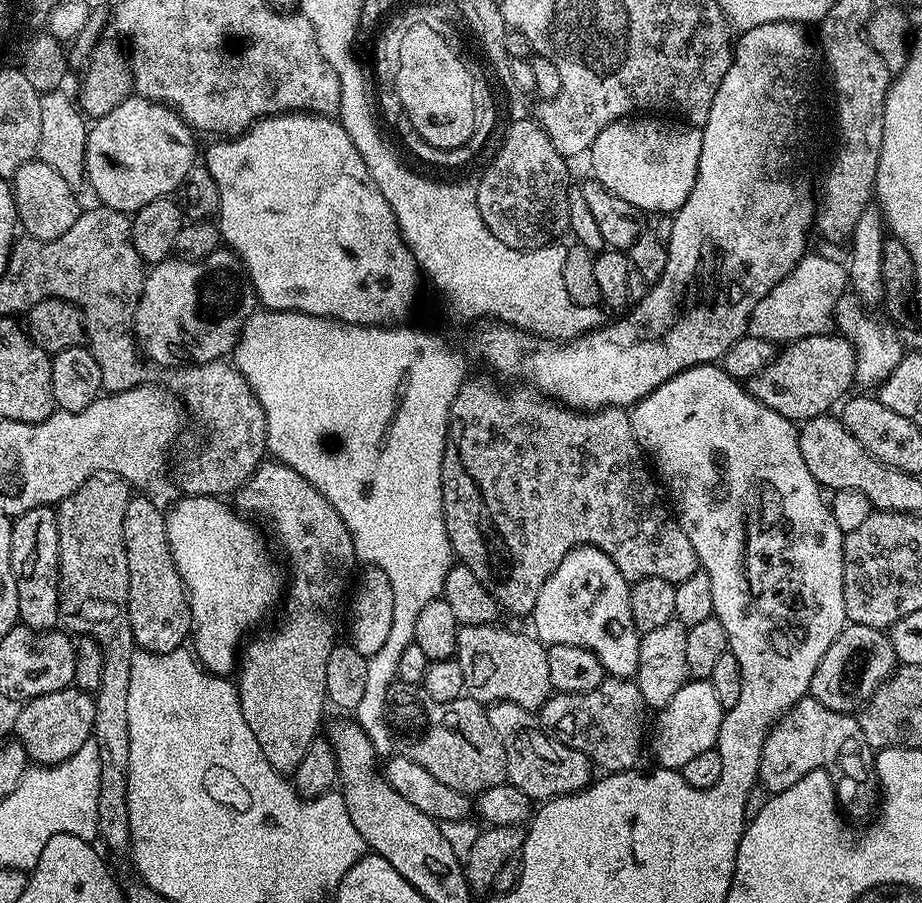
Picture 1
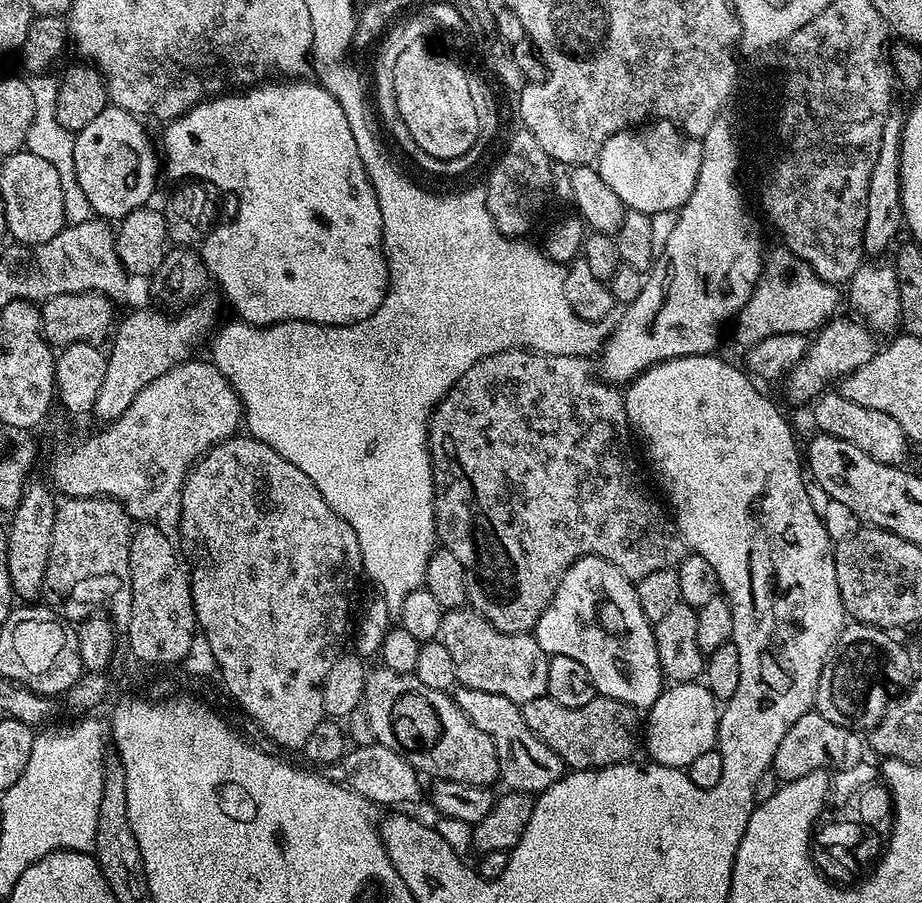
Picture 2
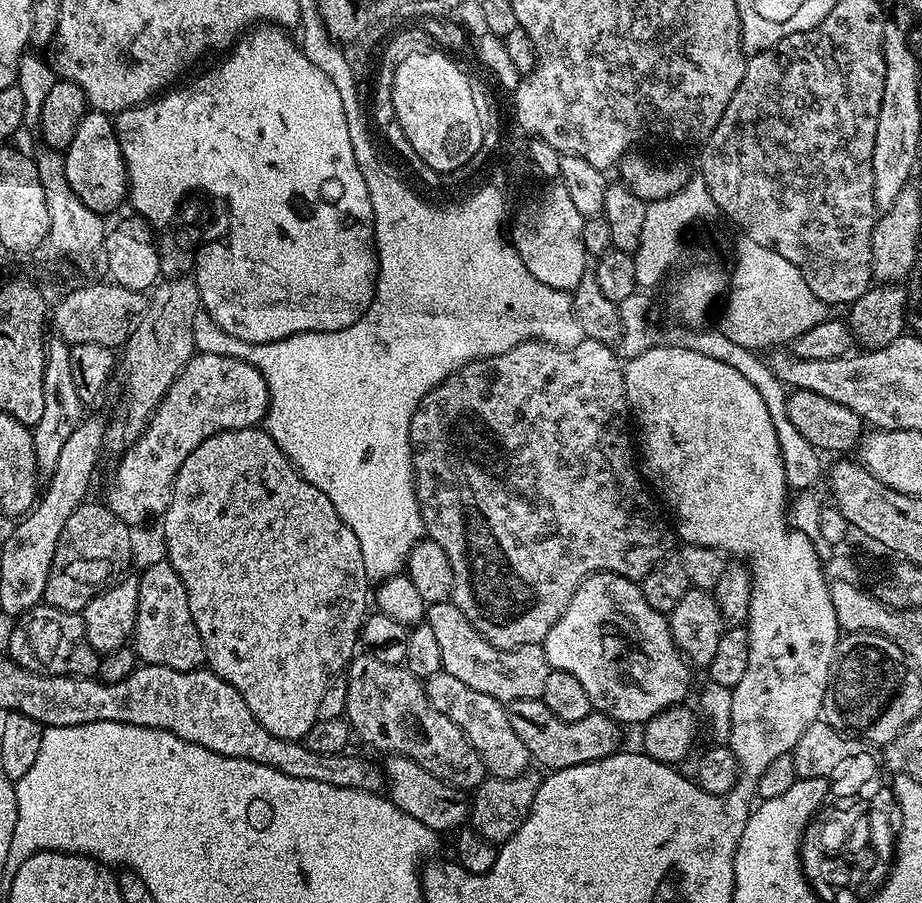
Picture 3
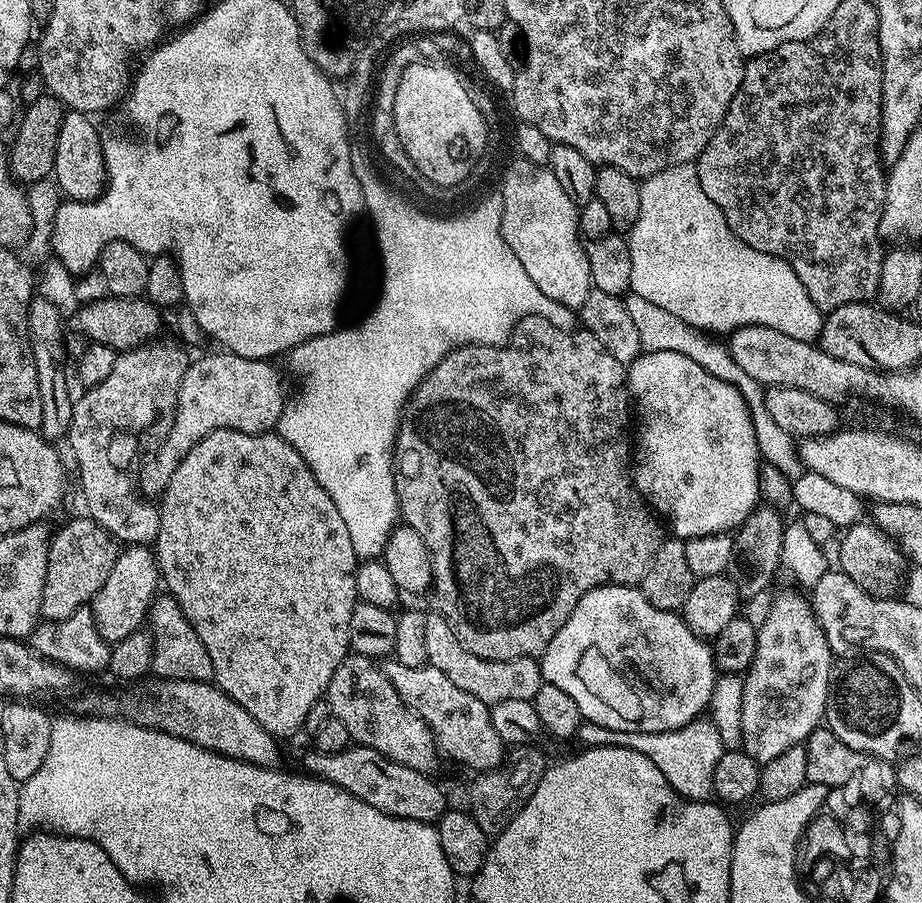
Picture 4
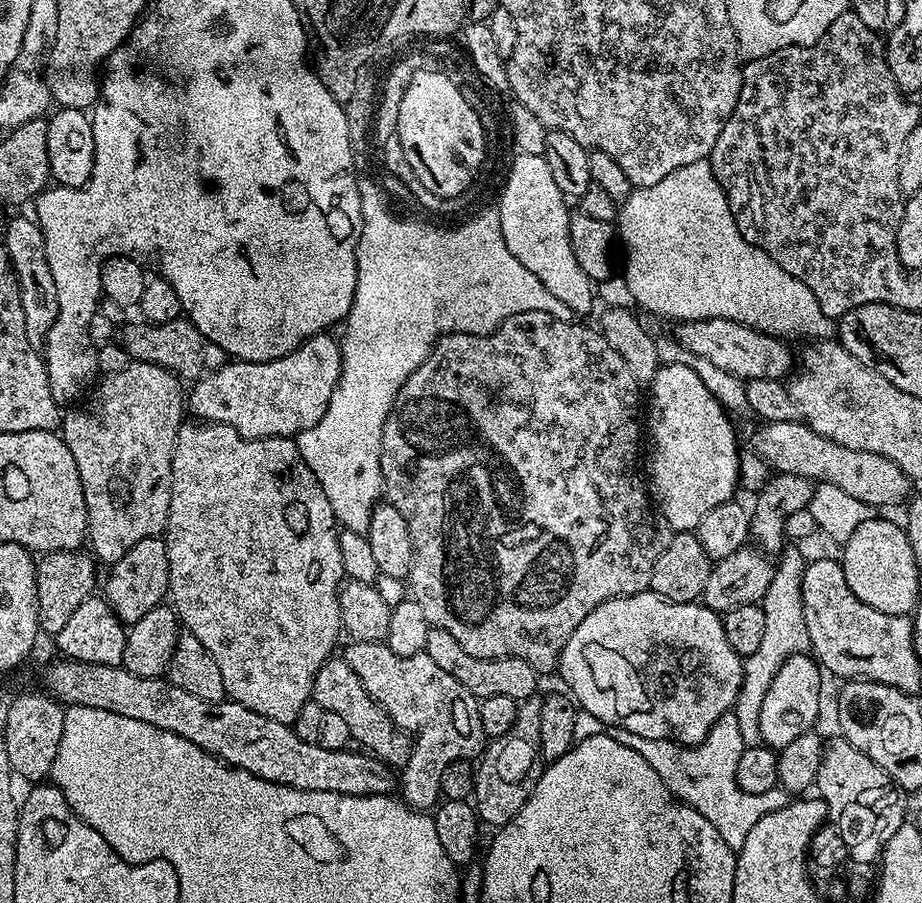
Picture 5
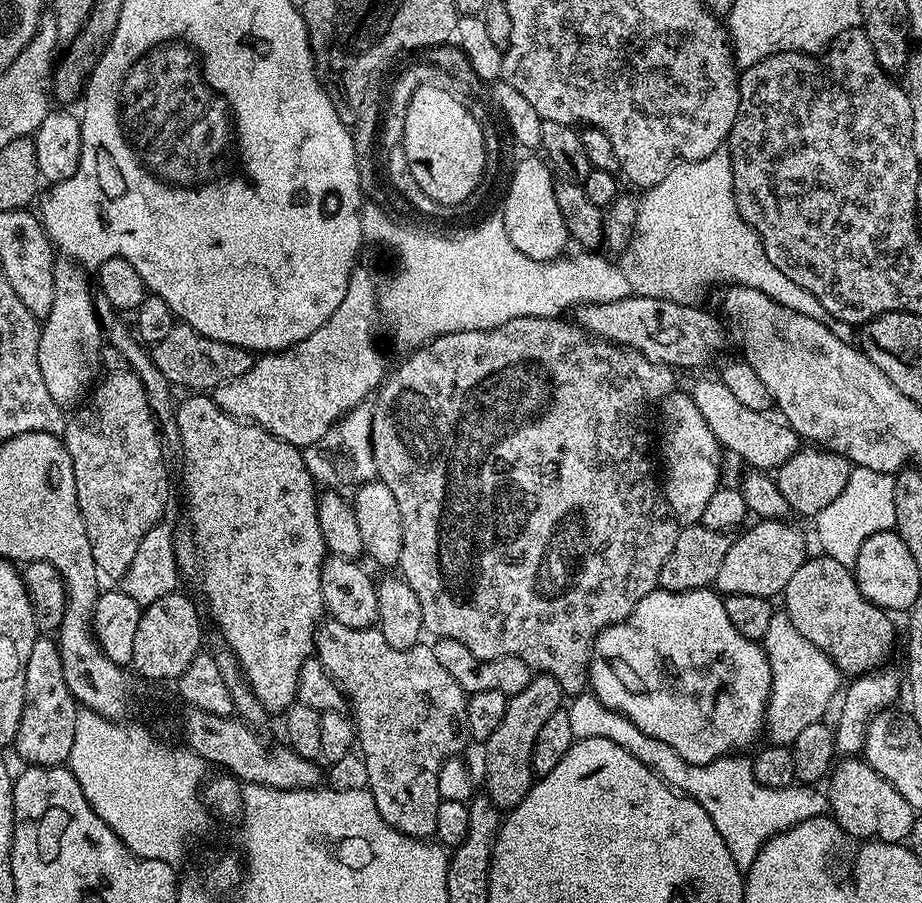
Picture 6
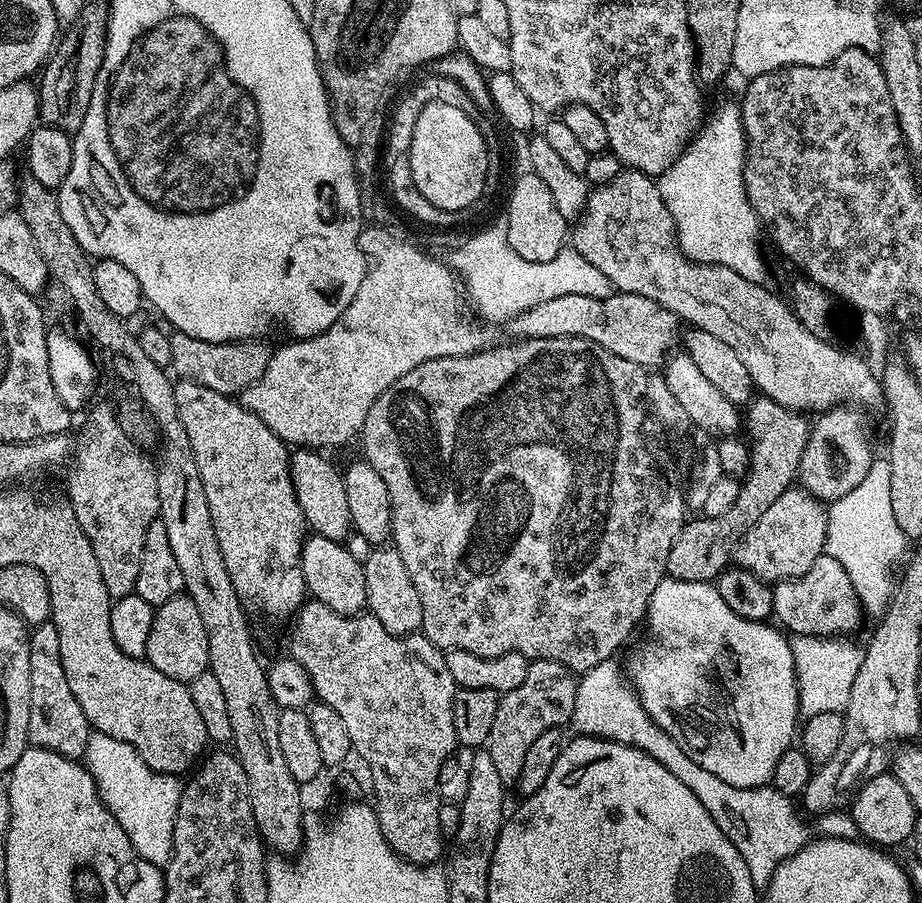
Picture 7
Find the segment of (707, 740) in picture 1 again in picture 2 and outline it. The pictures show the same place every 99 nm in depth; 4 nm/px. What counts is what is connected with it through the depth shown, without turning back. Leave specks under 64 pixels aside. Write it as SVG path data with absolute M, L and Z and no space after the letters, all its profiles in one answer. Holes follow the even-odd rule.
M673 683L665 687L652 707L647 709L646 727L642 732L643 743L644 740L648 743L648 752L652 755L649 756L651 763L687 770L694 758L713 751L720 736L721 711L721 705L703 683Z

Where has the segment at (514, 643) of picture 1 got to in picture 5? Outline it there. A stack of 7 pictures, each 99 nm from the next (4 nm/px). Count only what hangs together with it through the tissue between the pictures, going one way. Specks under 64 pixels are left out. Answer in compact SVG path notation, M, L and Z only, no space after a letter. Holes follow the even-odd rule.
M429 627L426 634L424 651L430 658L434 658L434 663L441 670L446 670L446 674L458 678L458 682L462 682L462 686L466 686L466 690L470 690L470 694L474 694L480 700L494 698L494 694L502 694L506 698L519 702L537 695L538 673L534 670L534 666L530 666L530 662L526 662L522 658L513 656L497 660L474 658L470 654L466 654L466 650L462 650L462 646L458 646L458 642L454 642L454 637L446 634L446 630L433 627Z

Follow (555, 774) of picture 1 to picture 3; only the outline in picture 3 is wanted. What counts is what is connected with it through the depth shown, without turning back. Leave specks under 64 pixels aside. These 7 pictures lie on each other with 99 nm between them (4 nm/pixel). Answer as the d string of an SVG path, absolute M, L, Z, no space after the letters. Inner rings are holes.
M444 671L427 677L423 686L434 710L446 714L450 722L464 731L464 737L474 746L489 777L514 778L529 771L530 757L526 746L522 746L522 738L514 734L514 726L510 726L508 721L508 709L501 701L490 698L490 694L478 694L478 690L470 690L466 682L458 682L454 674Z

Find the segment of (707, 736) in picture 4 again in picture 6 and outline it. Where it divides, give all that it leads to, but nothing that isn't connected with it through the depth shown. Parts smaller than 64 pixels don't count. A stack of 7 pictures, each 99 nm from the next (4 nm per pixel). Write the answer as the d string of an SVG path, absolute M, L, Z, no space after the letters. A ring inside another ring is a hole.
M585 690L579 696L571 697L566 710L570 714L570 726L574 729L576 740L586 738L606 738L622 750L634 754L638 762L657 772L669 786L677 792L696 800L706 814L710 814L710 822L714 822L714 830L722 834L722 842L730 850L730 858L742 870L747 870L758 858L762 846L772 836L777 836L787 828L793 828L811 816L822 816L829 811L828 798L819 787L809 786L803 782L793 782L787 788L771 788L762 786L754 778L752 765L740 754L721 756L719 760L709 764L691 764L686 762L666 742L658 742L658 738L650 738L644 734L630 718L621 712L610 710L591 691Z

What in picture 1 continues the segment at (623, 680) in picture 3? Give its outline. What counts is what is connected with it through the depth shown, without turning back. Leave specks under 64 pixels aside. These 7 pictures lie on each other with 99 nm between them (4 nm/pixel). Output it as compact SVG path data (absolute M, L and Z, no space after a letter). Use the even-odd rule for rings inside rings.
M591 546L572 548L570 554L566 554L566 558L558 562L554 574L546 578L542 590L538 590L536 605L530 614L531 620L533 626L536 627L534 635L541 644L582 646L596 655L609 677L635 677L636 668L640 664L638 652L642 634L634 626L634 618L630 614L630 582L602 550Z

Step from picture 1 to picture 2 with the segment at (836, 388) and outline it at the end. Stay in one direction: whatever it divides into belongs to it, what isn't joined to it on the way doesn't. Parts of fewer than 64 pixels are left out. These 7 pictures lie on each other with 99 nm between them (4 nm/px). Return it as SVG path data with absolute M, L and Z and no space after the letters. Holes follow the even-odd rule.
M837 314L819 329L811 337L808 352L802 358L802 362L798 362L798 366L794 366L792 373L786 377L788 396L794 403L807 405L815 401L829 386L835 385L845 376L854 374L858 366L866 366L866 362L870 362L870 358L876 356L878 343L876 344L877 337L872 329L859 319L848 316Z

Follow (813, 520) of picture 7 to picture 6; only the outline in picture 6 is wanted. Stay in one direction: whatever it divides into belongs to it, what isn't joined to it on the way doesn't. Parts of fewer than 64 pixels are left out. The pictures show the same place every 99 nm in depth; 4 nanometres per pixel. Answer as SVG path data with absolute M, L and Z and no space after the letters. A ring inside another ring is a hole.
M760 520L753 528L745 527L737 540L733 539L726 550L726 559L718 569L715 591L724 596L758 594L776 598L790 582L798 566L809 559L810 551L804 545L804 536L788 520Z

